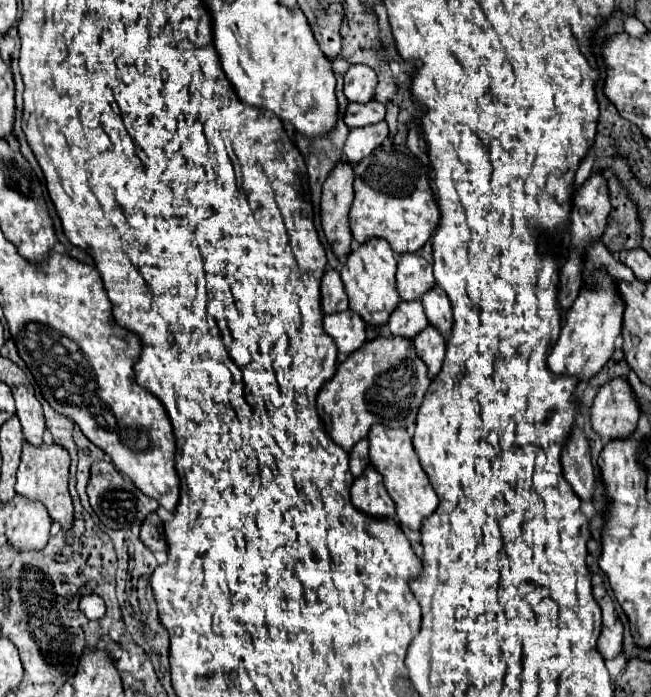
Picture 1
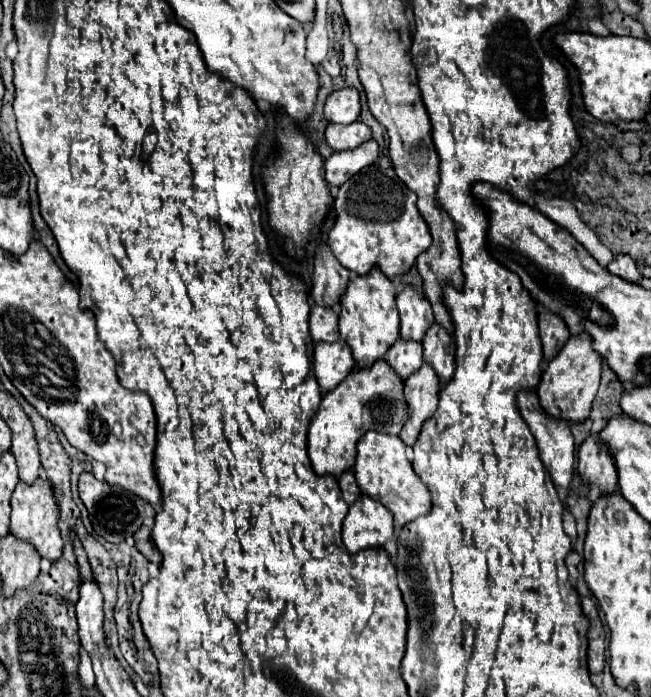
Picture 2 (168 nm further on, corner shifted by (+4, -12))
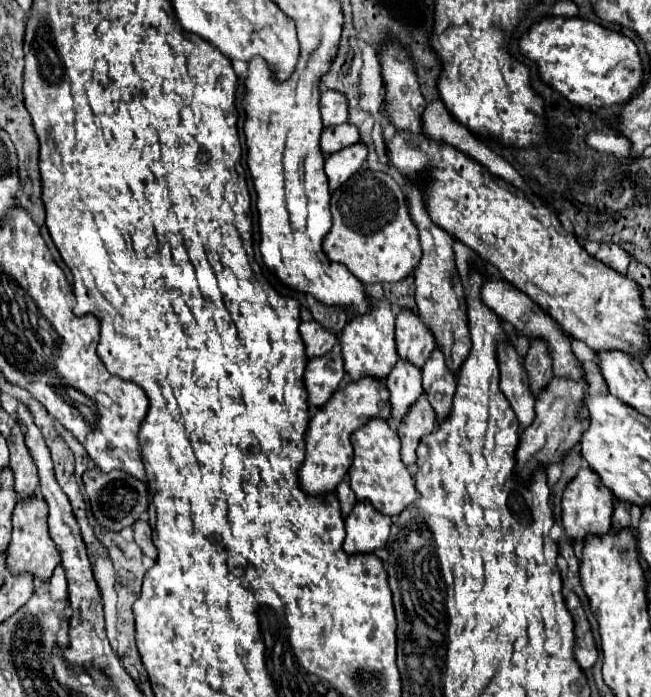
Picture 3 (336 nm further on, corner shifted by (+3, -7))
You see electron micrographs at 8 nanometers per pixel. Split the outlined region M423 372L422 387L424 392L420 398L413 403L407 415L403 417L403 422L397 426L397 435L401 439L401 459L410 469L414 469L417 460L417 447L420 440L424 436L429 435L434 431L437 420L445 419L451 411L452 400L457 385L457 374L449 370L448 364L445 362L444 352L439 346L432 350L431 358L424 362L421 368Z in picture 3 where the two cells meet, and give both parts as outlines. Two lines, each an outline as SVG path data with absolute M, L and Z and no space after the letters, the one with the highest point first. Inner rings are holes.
M439 346L432 350L431 358L424 362L422 387L436 413L437 420L445 419L451 411L457 385L457 374L449 370L444 352Z
M422 392L420 398L403 417L403 422L396 428L401 439L401 459L410 469L414 469L416 464L420 440L432 433L436 424L436 413L428 400L428 395Z

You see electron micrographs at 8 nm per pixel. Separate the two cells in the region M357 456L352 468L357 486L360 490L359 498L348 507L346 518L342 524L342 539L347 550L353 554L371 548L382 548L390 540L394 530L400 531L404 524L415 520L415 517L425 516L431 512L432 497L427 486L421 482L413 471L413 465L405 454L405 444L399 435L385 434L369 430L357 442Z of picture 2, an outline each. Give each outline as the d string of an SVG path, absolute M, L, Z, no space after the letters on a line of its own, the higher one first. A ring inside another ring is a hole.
M369 430L357 442L357 456L352 468L360 495L379 501L392 513L394 529L400 531L404 524L431 512L432 497L427 486L413 471L413 465L405 454L405 444L399 435Z
M367 495L348 507L342 524L342 539L347 550L353 554L371 548L382 548L394 532L392 513Z

